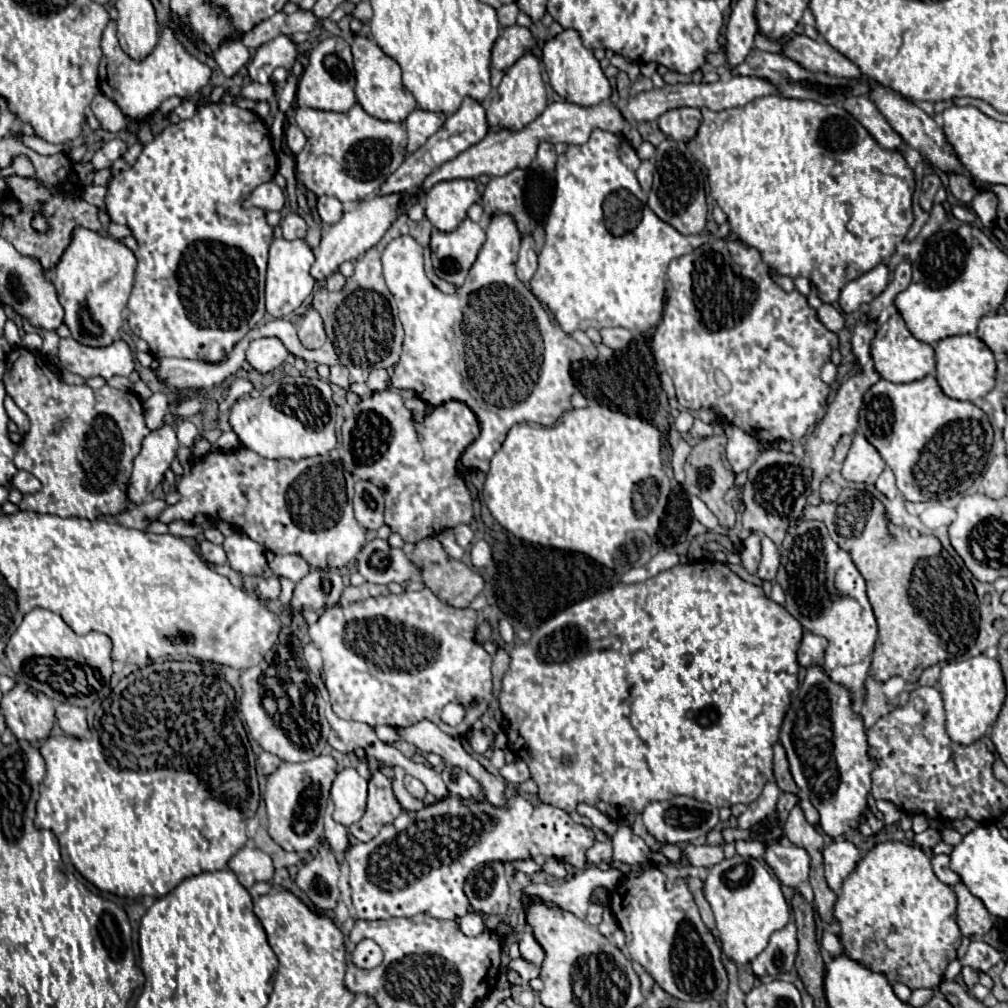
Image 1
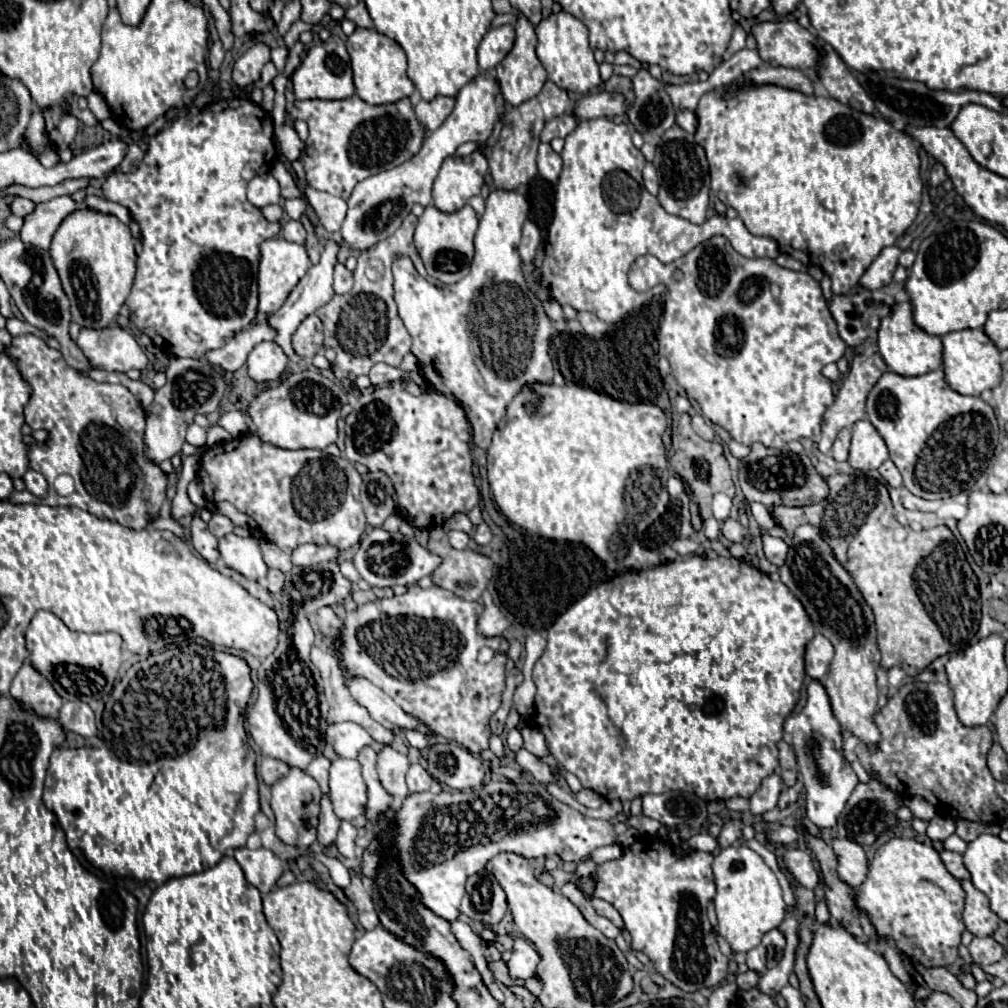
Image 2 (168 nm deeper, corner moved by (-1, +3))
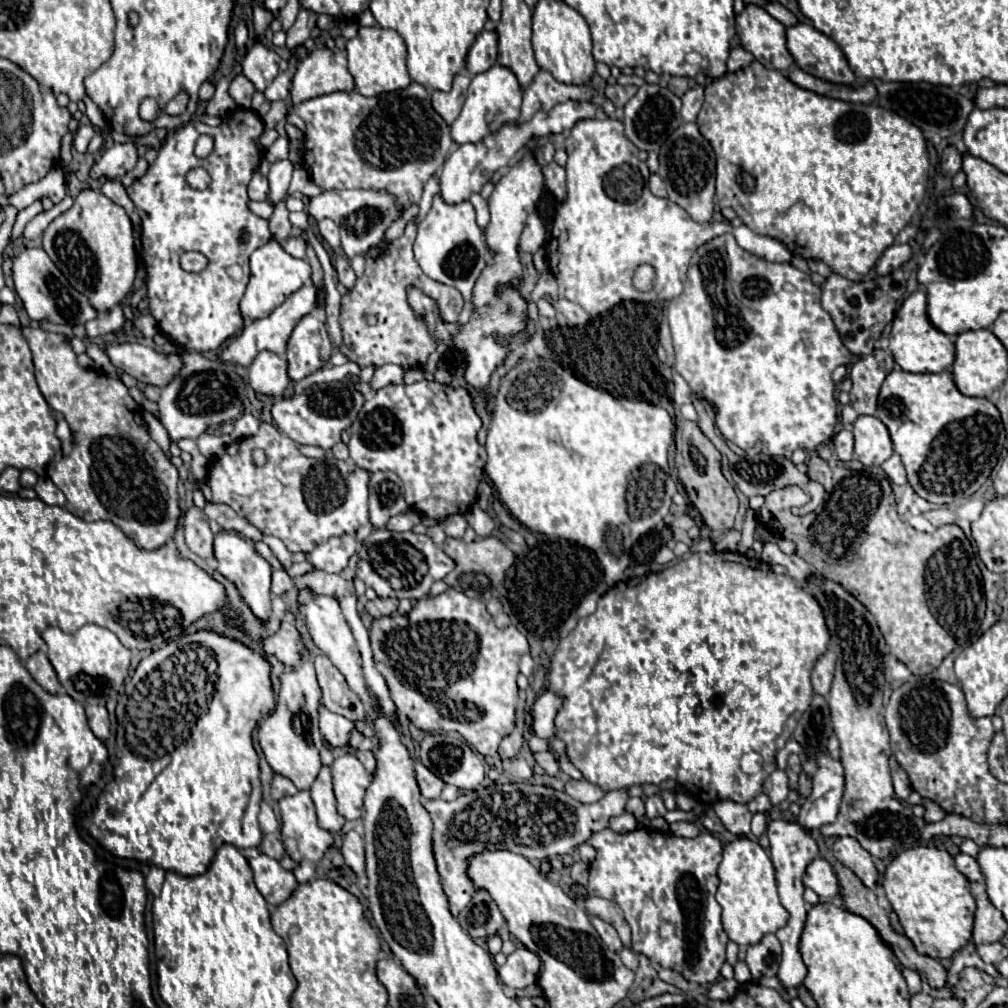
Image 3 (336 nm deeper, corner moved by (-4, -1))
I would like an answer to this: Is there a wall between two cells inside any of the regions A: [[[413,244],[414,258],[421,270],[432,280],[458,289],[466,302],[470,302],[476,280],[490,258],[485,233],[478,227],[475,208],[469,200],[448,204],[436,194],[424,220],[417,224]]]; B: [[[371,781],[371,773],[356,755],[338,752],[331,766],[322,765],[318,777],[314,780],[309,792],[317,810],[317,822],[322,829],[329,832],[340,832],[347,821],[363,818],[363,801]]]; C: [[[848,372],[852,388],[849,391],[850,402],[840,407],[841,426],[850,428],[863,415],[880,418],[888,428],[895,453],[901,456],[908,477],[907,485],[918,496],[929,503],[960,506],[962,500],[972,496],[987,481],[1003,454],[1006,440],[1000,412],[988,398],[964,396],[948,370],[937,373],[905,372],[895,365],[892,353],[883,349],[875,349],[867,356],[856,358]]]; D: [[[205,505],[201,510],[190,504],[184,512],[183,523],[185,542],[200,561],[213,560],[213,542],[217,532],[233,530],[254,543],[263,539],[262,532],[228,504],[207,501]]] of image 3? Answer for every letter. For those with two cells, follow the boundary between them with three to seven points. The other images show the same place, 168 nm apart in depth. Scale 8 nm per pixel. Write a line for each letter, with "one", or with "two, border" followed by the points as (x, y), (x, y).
A: one
B: two, border (331, 766), (330, 778), (336, 809), (346, 821)
C: two, border (896, 366), (881, 383), (875, 414)
D: two, border (203, 510), (208, 518), (209, 528), (215, 534)

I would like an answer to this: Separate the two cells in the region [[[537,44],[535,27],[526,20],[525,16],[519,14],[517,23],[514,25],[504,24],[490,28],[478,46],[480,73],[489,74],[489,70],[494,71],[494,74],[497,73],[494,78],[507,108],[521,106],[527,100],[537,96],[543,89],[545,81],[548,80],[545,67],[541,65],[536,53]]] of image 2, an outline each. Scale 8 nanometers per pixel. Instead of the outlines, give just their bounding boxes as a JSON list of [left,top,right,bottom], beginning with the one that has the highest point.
[[494,14,548,108],[477,24,516,74]]

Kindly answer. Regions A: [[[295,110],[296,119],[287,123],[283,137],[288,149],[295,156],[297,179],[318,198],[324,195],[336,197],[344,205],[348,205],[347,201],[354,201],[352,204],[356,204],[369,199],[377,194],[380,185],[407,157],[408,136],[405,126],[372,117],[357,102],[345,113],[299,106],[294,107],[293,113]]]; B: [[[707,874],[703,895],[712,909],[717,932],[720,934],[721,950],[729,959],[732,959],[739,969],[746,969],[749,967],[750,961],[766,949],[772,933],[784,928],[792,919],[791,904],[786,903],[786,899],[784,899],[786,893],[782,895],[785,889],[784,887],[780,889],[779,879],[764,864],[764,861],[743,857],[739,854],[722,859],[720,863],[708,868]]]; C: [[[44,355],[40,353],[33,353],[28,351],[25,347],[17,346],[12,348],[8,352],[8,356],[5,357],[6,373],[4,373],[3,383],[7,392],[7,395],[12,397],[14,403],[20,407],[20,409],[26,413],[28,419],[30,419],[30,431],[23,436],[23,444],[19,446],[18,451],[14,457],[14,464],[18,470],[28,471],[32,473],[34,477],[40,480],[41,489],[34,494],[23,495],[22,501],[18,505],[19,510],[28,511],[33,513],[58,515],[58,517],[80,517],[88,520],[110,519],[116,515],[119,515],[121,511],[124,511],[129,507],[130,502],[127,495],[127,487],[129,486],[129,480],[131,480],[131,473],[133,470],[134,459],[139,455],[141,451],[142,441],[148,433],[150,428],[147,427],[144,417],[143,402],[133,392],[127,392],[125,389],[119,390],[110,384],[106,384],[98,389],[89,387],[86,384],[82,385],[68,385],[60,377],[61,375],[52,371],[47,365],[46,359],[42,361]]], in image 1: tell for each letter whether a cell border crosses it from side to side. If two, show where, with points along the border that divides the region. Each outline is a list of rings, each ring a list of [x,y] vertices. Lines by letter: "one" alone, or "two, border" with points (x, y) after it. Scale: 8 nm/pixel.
A: two, border (292, 122), (305, 137), (305, 143), (301, 151), (294, 155)
B: one
C: one

